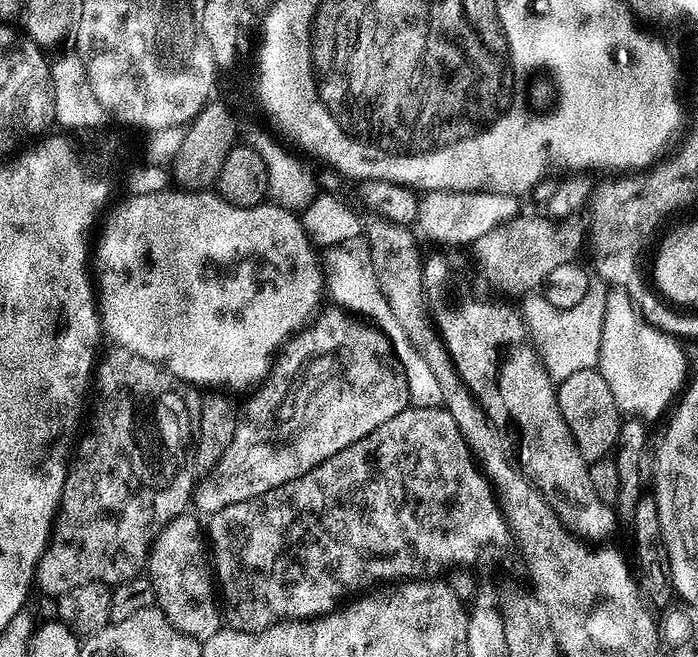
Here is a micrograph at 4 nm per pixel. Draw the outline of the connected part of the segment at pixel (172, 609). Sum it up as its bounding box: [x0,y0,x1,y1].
[146,512,224,641]

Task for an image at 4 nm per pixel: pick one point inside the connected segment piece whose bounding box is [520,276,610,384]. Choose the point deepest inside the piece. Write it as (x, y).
(567, 340)

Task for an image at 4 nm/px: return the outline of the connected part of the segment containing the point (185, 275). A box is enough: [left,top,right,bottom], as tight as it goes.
[90,190,326,389]

